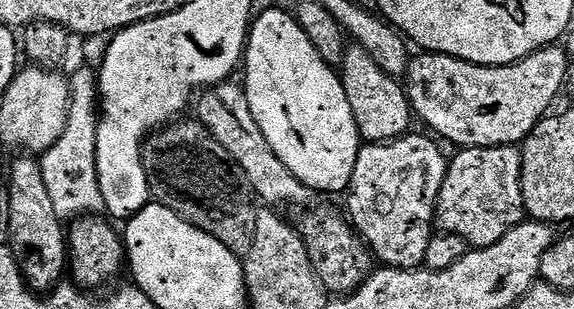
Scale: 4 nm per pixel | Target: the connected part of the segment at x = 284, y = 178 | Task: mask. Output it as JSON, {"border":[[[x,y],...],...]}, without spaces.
{"border":[[[232,80],[222,81],[221,84],[210,85],[204,90],[195,101],[196,120],[207,127],[207,131],[211,131],[213,138],[223,143],[223,147],[227,147],[231,159],[235,159],[235,163],[243,167],[247,183],[251,183],[254,194],[262,202],[265,200],[269,204],[266,206],[311,204],[313,197],[315,198],[314,190],[307,188],[295,175],[291,175],[283,159],[279,159],[279,155],[271,151],[271,143],[267,143],[263,131],[259,131],[259,123],[255,123],[255,115],[251,115],[251,103],[247,103],[244,88],[240,84],[233,84]]]}

